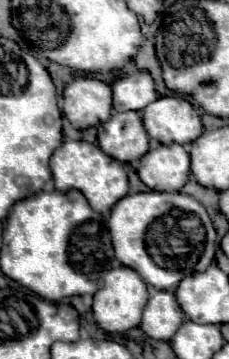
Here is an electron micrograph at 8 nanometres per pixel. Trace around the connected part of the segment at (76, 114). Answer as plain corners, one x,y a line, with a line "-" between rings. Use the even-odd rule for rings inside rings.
78,77
64,89
64,117
76,129
98,127
112,113
112,91
104,81

